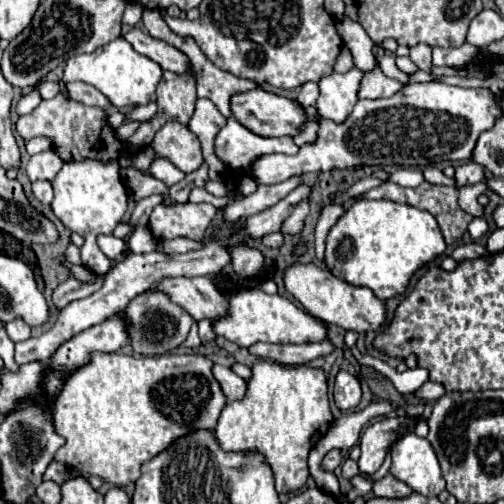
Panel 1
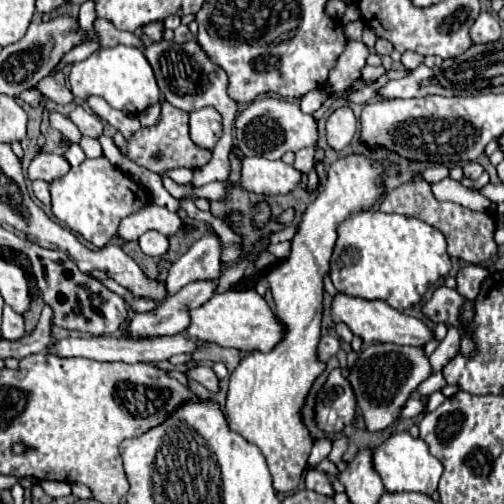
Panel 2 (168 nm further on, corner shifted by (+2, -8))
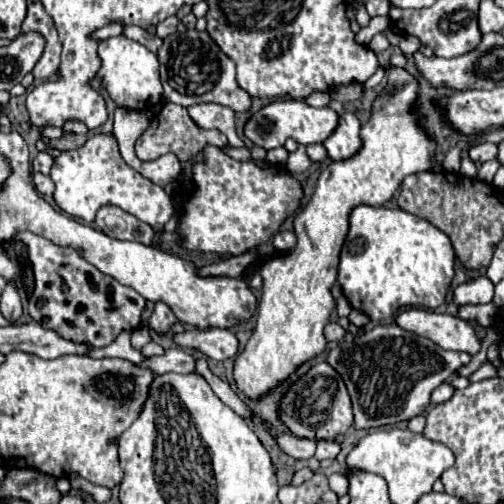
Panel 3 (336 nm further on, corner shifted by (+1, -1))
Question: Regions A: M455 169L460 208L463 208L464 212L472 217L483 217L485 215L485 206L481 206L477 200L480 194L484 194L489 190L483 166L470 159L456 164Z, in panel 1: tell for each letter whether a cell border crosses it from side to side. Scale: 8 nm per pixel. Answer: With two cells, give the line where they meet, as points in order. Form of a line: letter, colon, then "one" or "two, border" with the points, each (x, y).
A: two, border (484, 179), (480, 179), (476, 183), (457, 187)

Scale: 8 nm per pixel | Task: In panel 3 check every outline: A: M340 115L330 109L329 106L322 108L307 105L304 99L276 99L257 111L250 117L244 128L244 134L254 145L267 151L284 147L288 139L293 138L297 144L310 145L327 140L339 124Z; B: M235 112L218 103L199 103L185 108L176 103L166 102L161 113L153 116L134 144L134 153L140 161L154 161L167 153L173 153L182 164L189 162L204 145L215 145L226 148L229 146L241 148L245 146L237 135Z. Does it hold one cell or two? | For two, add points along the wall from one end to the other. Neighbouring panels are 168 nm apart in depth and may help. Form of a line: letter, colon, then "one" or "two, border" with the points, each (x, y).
A: one
B: two, border (188, 108), (188, 114), (199, 126), (220, 130), (226, 136), (230, 145)

